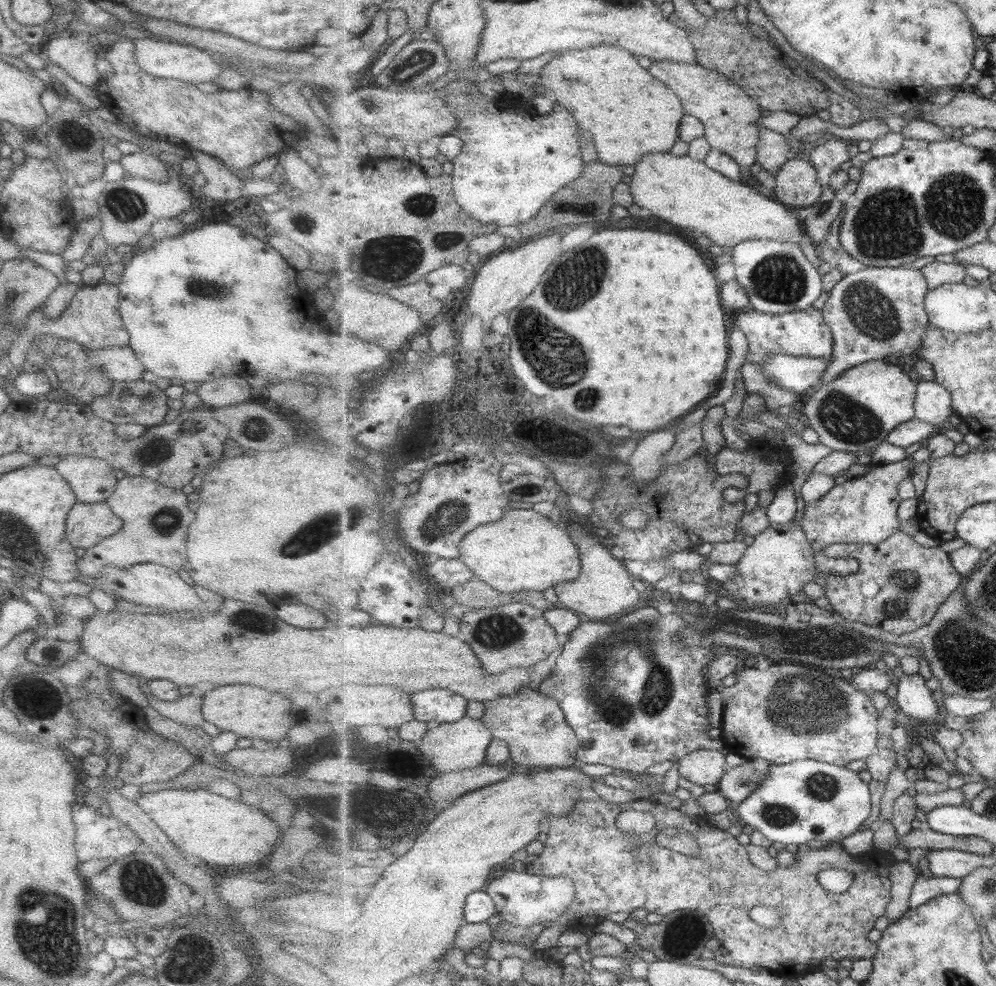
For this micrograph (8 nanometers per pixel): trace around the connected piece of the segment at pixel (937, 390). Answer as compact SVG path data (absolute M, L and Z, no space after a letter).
M937 380L918 383L918 395L915 403L916 418L933 426L943 424L955 413L950 389Z

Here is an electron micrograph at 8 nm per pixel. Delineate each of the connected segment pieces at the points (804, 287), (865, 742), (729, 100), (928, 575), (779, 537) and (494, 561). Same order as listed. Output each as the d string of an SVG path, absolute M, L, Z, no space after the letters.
M751 239L733 247L735 277L746 289L751 299L751 309L773 315L785 314L811 308L823 294L823 274L818 266L809 262L803 254L801 244L776 240Z
M776 664L762 671L756 669L754 666L745 667L736 675L736 683L731 687L723 687L720 692L725 703L721 740L728 746L729 752L739 754L739 756L744 757L746 760L765 758L773 765L782 765L798 760L811 759L845 767L850 762L866 760L878 750L878 744L880 743L880 722L878 718L880 714L877 713L875 706L873 706L871 697L853 687L849 680L842 679L839 670L835 670L835 668L813 668L812 666L805 665Z
M655 61L651 74L663 80L673 92L677 93L687 114L695 116L705 125L705 138L715 150L733 157L742 168L758 162L758 144L761 128L760 120L765 110L743 88L727 80L727 76L698 64L679 64L679 62Z
M897 531L879 545L841 543L823 551L829 558L849 558L859 564L859 572L848 576L828 576L826 598L843 619L873 628L907 634L934 620L946 600L963 584L949 553L919 545L913 536Z
M802 499L795 523L784 526L783 530L769 527L765 532L756 536L752 545L748 547L741 562L735 565L737 576L718 585L727 592L728 599L732 598L740 607L747 610L757 610L761 606L774 605L782 608L789 598L801 593L815 578L820 570L815 564L815 550L807 540L802 520L806 509L806 502Z
M511 509L506 512L506 515L503 517L503 520L499 522L493 522L493 524L483 525L483 528L477 527L474 531L471 531L469 535L463 537L460 560L476 575L476 578L483 580L483 582L489 584L493 589L501 591L503 593L519 593L525 596L525 592L521 590L547 590L547 588L553 588L555 584L559 582L565 582L565 580L575 580L577 576L580 576L582 572L582 558L579 553L578 546L571 540L571 536L567 534L567 530L561 530L559 528L559 522L556 522L553 517L547 517L541 515L533 509Z

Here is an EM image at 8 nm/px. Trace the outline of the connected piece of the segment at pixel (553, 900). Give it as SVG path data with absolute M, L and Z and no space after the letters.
M513 870L505 872L499 879L492 879L485 891L495 901L501 920L523 928L537 927L567 914L576 899L576 884L570 876L546 877Z

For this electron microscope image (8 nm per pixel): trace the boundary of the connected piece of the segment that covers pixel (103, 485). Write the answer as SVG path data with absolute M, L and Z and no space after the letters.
M67 455L54 467L71 486L77 503L104 502L118 481L107 462L89 455Z

